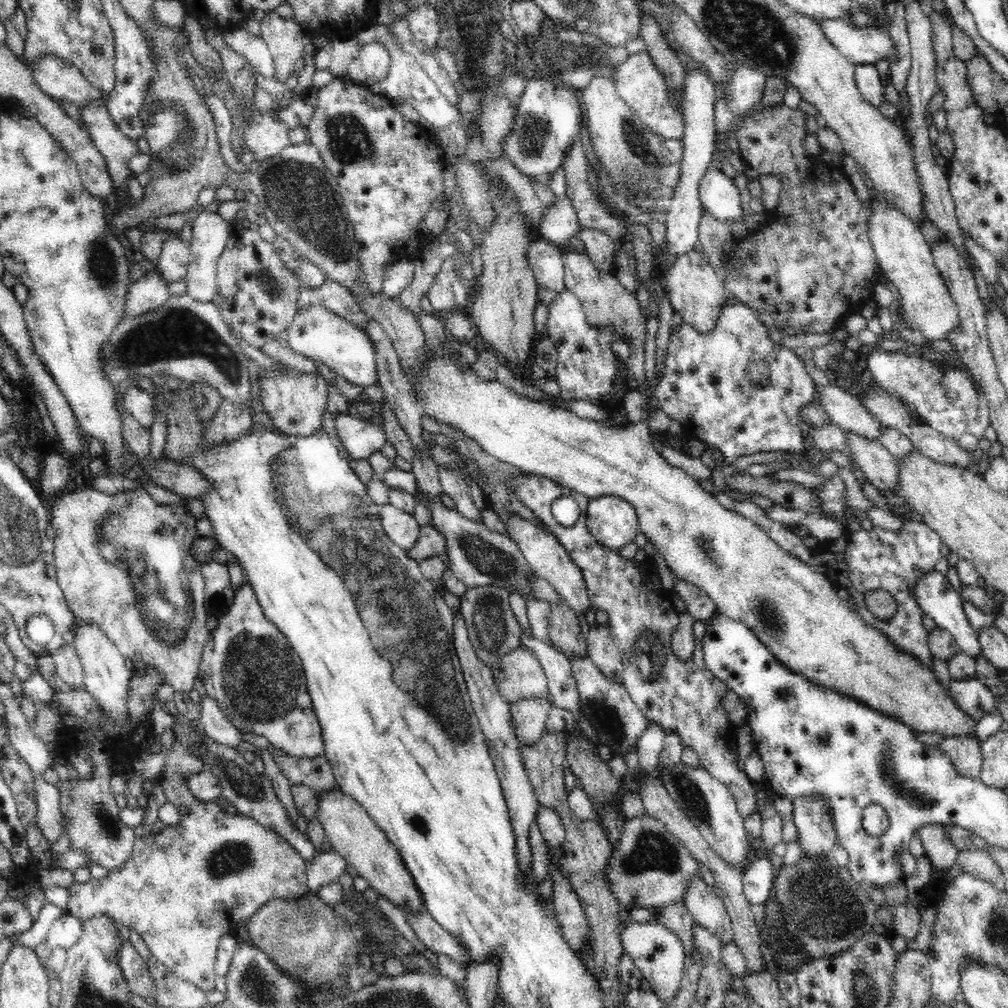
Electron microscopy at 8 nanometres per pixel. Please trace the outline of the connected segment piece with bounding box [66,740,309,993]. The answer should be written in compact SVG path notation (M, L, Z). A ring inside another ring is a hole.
M173 740L158 783L162 785L165 800L179 807L184 806L187 813L183 814L180 822L165 826L158 834L135 837L127 861L119 869L108 871L107 877L90 877L84 883L74 881L68 888L66 912L83 920L110 915L120 924L135 930L148 945L151 956L162 962L169 972L208 993L217 990L215 963L222 934L252 918L268 901L305 898L309 891L305 860L277 832L253 818L226 813L215 800L202 801L194 797L187 780L202 771L203 767L200 756L184 751L184 747Z

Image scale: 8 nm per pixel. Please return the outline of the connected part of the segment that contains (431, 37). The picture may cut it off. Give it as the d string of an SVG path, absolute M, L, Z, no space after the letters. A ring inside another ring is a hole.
M428 5L413 7L409 10L408 25L416 39L428 47L436 47L440 34L440 22L438 21L437 10Z

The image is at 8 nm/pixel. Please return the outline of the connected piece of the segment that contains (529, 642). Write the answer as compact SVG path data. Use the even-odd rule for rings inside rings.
M521 632L520 646L532 651L544 669L549 694L554 706L570 710L576 721L582 719L582 701L572 675L572 663L563 652L540 639Z

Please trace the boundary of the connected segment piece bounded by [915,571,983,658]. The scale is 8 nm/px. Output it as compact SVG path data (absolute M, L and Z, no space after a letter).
M930 571L919 578L915 588L916 601L919 602L920 609L923 614L927 614L935 620L935 623L941 629L947 630L956 641L960 651L976 658L981 654L981 646L978 640L979 633L974 632L963 609L963 598L961 594L956 592L948 581L946 575L942 575L939 571Z

